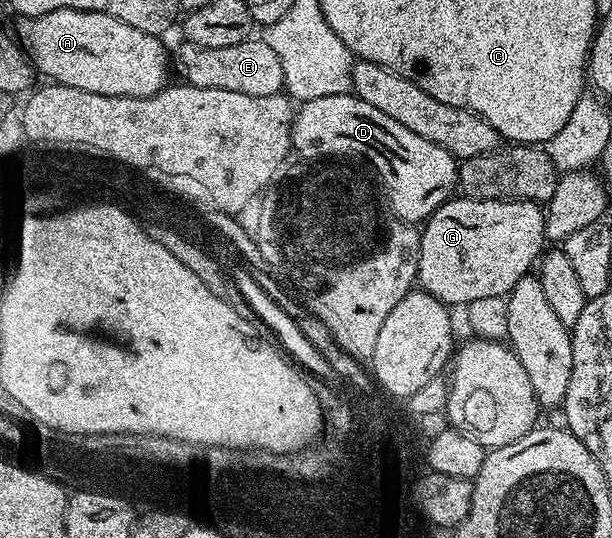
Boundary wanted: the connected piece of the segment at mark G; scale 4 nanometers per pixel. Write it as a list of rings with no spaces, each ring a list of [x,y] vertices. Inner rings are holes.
[[[456,195],[443,201],[428,217],[427,221],[423,222],[420,229],[420,250],[418,251],[418,271],[416,272],[419,288],[425,293],[434,295],[449,307],[455,307],[455,305],[467,307],[470,303],[474,303],[474,299],[507,298],[508,292],[514,287],[514,283],[518,283],[518,279],[529,276],[545,252],[544,214],[545,210],[534,201],[475,201],[472,197],[463,195]]]

